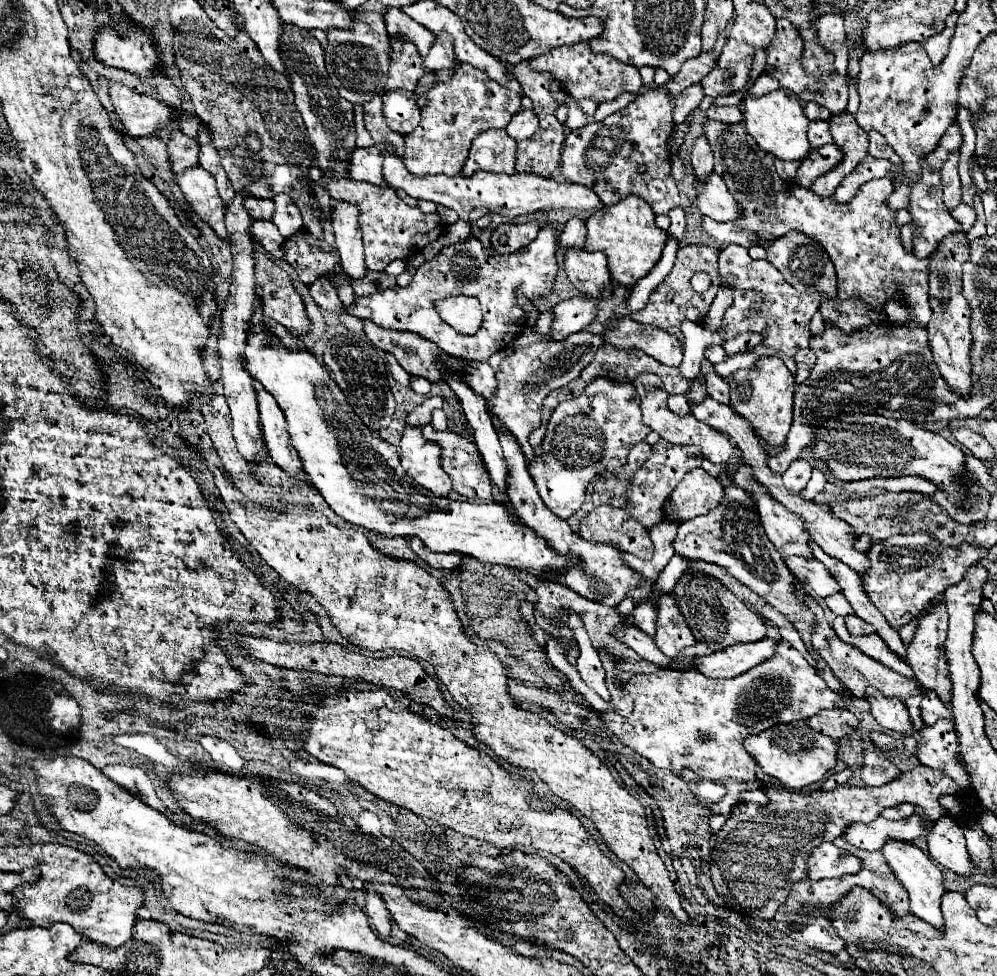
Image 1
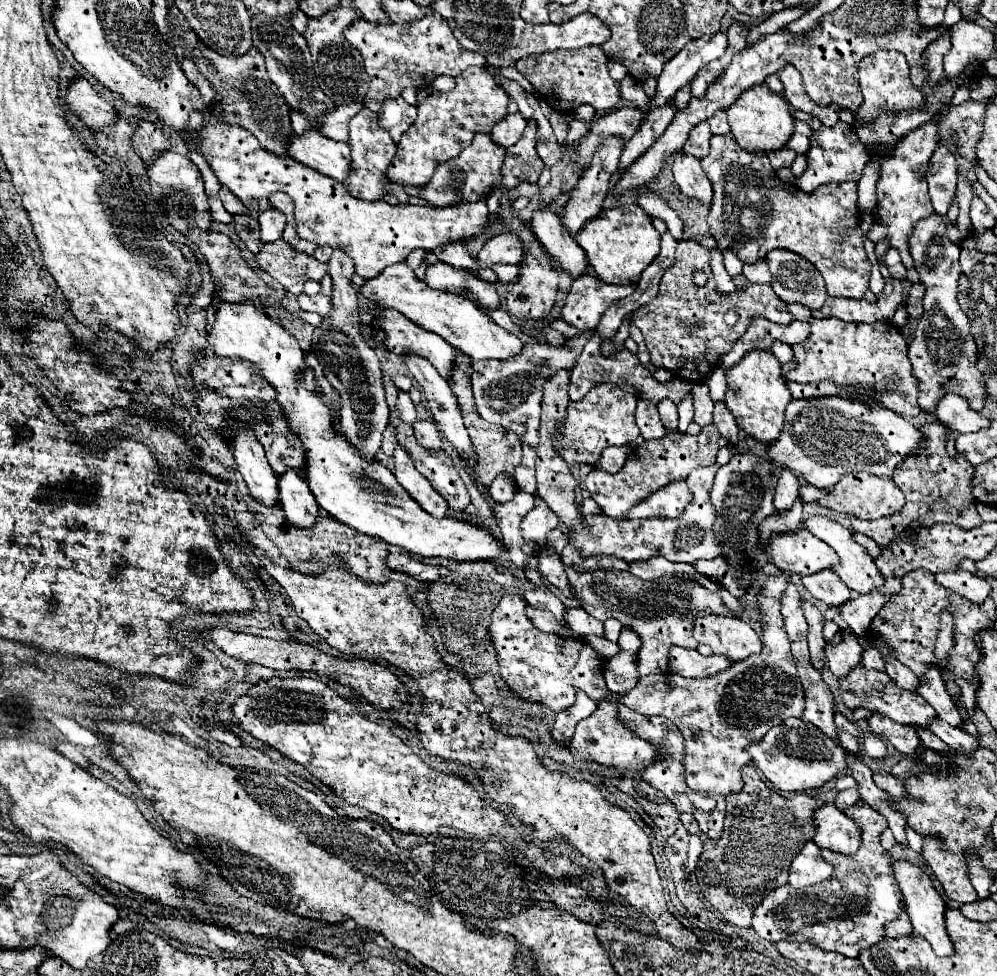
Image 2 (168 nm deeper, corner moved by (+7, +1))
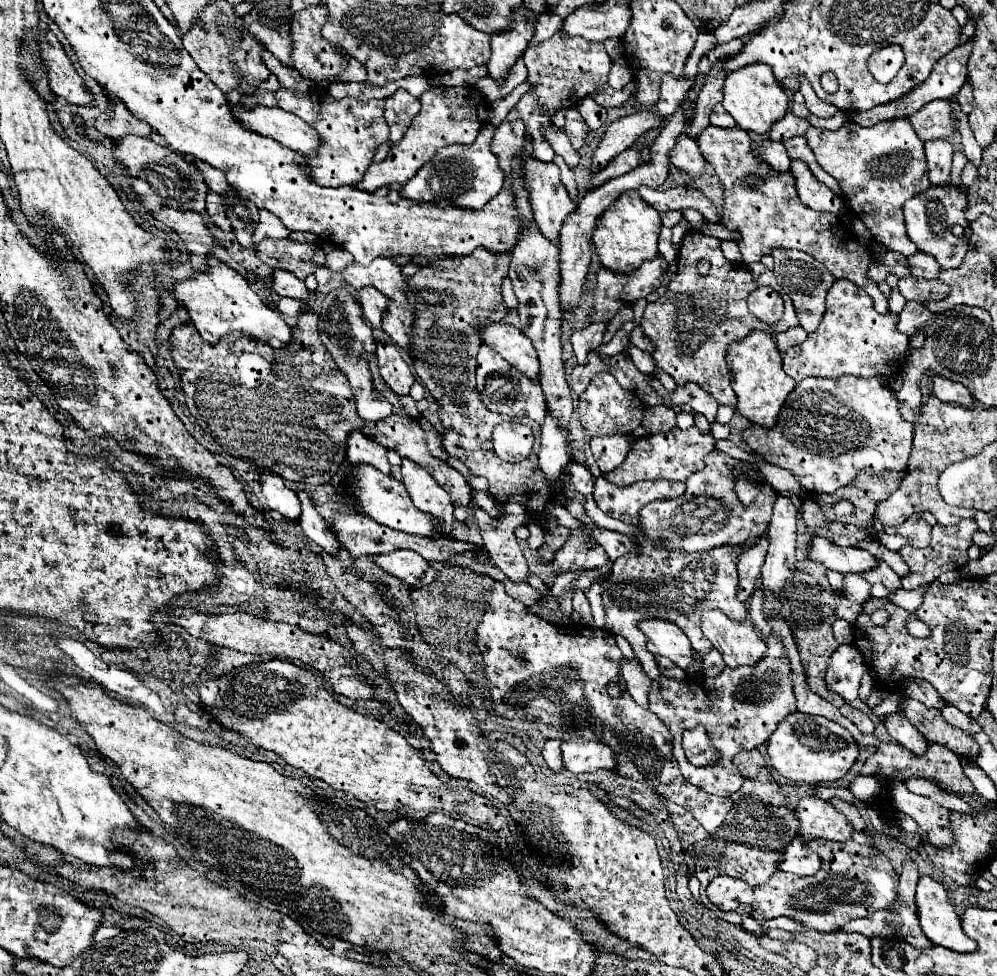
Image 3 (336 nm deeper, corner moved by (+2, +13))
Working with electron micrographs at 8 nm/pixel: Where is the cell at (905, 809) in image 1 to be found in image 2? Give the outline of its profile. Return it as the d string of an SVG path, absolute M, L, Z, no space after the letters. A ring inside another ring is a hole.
M868 804L850 806L844 810L852 820L858 822L862 828L862 844L854 856L842 856L829 849L822 849L830 864L834 864L834 876L824 880L816 886L806 886L804 890L796 890L789 884L772 890L762 904L762 910L754 910L756 924L760 920L760 932L766 934L766 940L796 940L796 942L810 942L822 950L834 950L844 956L856 958L860 950L880 942L884 938L884 926L892 922L892 918L900 916L904 910L902 892L898 882L890 870L890 854L880 850L880 832L888 828L884 816L878 810L872 810ZM772 904L778 904L776 910L778 920L770 920L770 910L774 912ZM770 922L774 922L770 926ZM782 922L782 924L780 924ZM764 924L764 926L762 926ZM776 926L776 928L774 928ZM764 930L764 932L762 932ZM778 930L790 930L790 934L780 934Z

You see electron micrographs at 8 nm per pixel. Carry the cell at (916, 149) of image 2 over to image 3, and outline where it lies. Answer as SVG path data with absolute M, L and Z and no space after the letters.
M905 118L879 122L871 128L863 128L855 122L845 122L843 128L835 130L835 132L809 126L809 130L805 132L805 138L807 138L809 148L813 150L819 166L839 182L839 190L841 190L843 200L853 210L853 214L869 228L873 238L889 250L901 252L903 256L913 256L917 252L917 246L905 234L905 222L903 222L901 208L903 208L905 200L913 198L915 194L919 194L931 186L931 182L927 178L927 162L925 162L923 142L913 132L913 126Z

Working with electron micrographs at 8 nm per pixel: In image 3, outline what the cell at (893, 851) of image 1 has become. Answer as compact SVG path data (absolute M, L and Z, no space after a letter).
M929 876L919 878L917 906L921 928L933 944L963 954L977 950L977 942L963 932L961 918L955 914L949 894L939 882L931 880Z

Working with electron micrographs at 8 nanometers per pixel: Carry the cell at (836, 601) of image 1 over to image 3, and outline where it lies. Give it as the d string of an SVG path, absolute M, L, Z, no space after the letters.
M927 584L925 586L919 586L917 590L897 590L897 592L893 592L893 596L889 600L893 604L909 610L909 612L915 612L923 604L925 592L927 592Z

